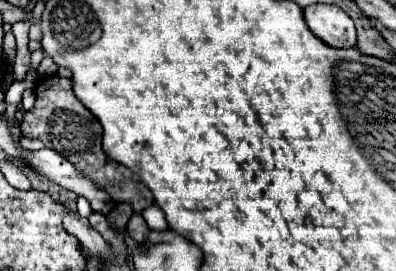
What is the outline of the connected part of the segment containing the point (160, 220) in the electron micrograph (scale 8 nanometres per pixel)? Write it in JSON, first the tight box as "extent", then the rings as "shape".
{"extent":[141,204,167,230],"shape":[[[153,204],[151,208],[145,208],[141,216],[145,218],[145,222],[147,222],[147,226],[149,226],[151,230],[167,230],[165,214],[163,214],[163,210],[161,210],[157,204]]]}

